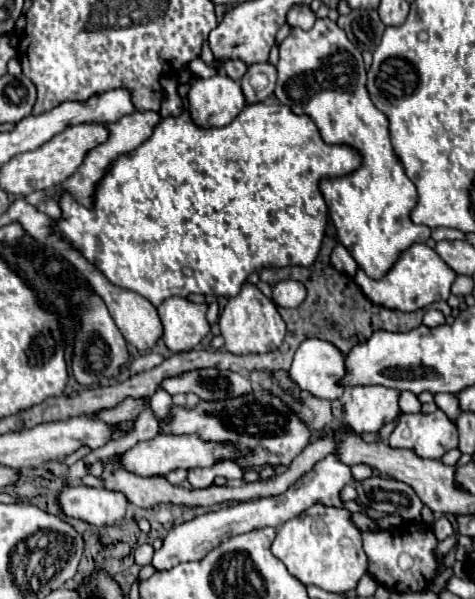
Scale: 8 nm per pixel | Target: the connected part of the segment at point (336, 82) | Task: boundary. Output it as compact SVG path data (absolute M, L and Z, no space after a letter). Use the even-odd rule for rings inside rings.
M324 17L316 19L314 27L308 31L300 27L292 29L280 43L280 61L276 69L276 99L288 105L292 113L308 115L316 123L324 143L348 145L362 157L354 173L322 179L320 191L340 243L352 253L366 275L380 279L410 243L424 243L430 237L430 229L410 221L410 209L418 203L418 193L392 147L386 115L370 101L362 53L348 41L336 21ZM314 79L324 79L318 91L314 89Z

